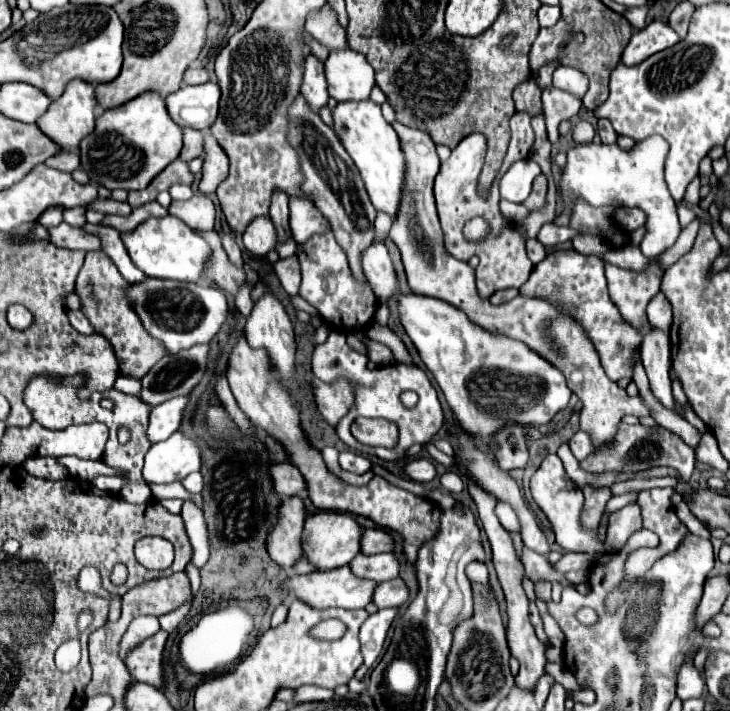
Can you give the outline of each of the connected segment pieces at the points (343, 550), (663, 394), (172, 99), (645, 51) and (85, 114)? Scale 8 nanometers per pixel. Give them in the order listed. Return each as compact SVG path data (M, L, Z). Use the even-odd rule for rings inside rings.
M340 512L312 514L306 518L300 538L304 558L308 558L308 562L314 564L318 570L332 570L344 566L360 552L360 534L362 534L360 524L352 520L348 514L340 514Z
M652 328L648 336L642 342L640 348L642 364L650 380L650 388L654 396L670 410L674 410L674 398L672 398L672 388L670 388L670 338L664 330Z
M206 82L200 86L182 86L166 98L170 118L182 128L208 130L218 114L220 86Z
M650 22L646 28L642 30L636 30L622 54L622 62L626 66L632 66L632 64L640 64L644 62L648 56L660 52L660 50L666 50L670 46L674 46L678 42L678 34L664 22Z
M72 80L72 82L66 84L64 94L62 94L60 98L56 98L56 100L52 102L52 106L48 106L48 110L36 120L36 126L38 126L54 144L58 144L60 150L68 152L68 150L78 148L80 140L94 130L96 112L98 112L98 102L96 102L96 94L94 94L94 86L88 84L88 82Z

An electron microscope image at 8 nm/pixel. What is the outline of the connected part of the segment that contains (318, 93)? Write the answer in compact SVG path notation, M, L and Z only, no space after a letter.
M308 54L304 58L304 80L300 92L316 112L328 102L326 86L328 84L324 78L324 64L314 54Z

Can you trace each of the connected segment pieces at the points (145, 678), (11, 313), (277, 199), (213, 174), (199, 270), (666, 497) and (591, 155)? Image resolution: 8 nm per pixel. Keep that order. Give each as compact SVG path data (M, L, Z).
M160 630L154 636L140 642L136 648L128 650L124 664L128 666L128 672L134 680L154 684L156 688L162 688L162 650L166 644L168 632Z
M10 308L8 310L8 324L16 330L24 330L32 324L32 314L26 308Z
M276 190L272 194L272 204L270 204L270 218L278 230L278 242L286 242L290 234L288 226L288 194Z
M204 132L204 166L198 190L202 194L214 194L218 184L228 176L228 156L218 146L210 132Z
M162 216L162 218L148 218L138 224L132 232L120 234L132 262L152 278L170 278L170 280L184 280L184 282L198 282L204 278L204 262L208 258L206 240L190 230L180 218L176 216Z
M672 488L642 490L638 494L638 504L642 506L644 528L656 532L658 538L674 550L688 530L674 512L674 506L670 502L672 494L674 494Z
M650 136L636 142L632 150L622 150L618 144L576 144L568 150L568 164L564 166L560 191L564 202L563 212L554 219L558 226L568 226L570 205L574 198L584 198L592 206L623 206L642 208L648 214L650 226L664 226L668 218L676 218L676 202L668 192L664 180L664 160L668 142L660 136Z

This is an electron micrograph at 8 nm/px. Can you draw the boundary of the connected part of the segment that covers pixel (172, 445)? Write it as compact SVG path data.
M174 432L168 440L154 444L144 460L142 476L148 484L170 484L184 480L188 474L200 470L200 446L194 438Z

